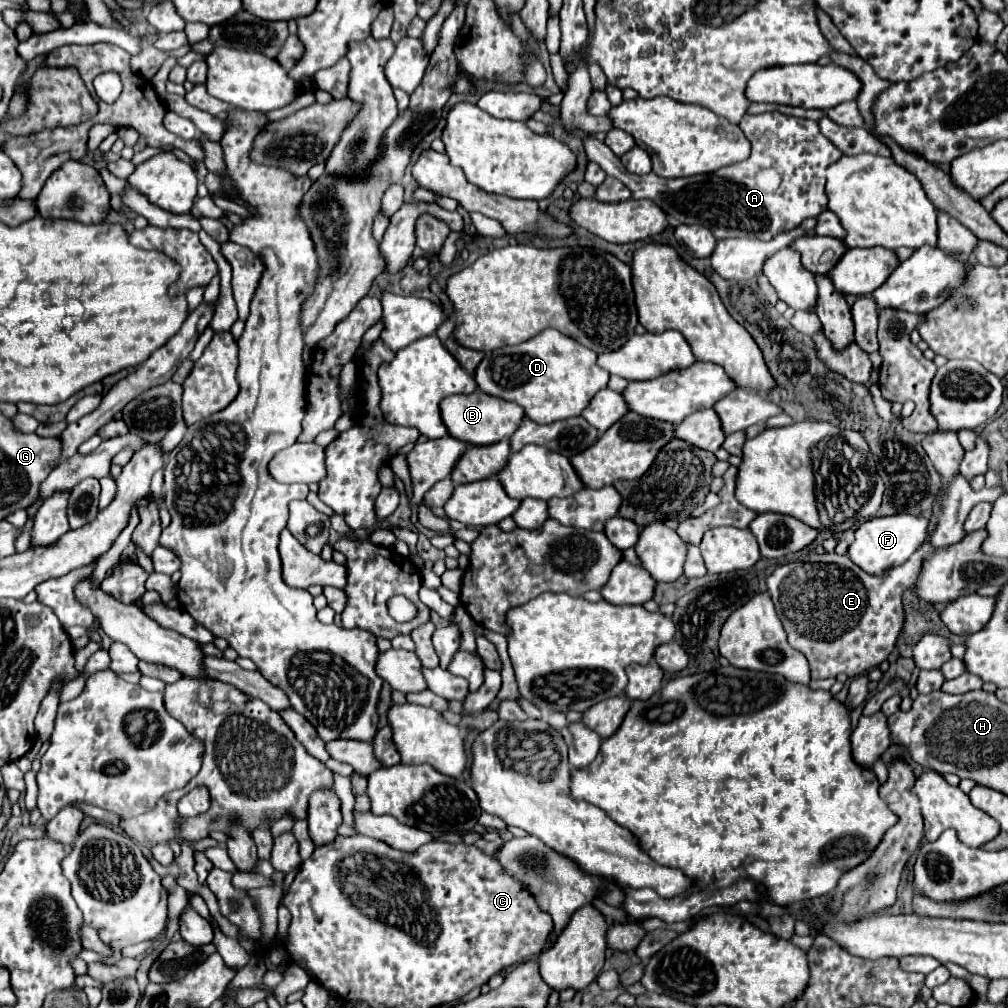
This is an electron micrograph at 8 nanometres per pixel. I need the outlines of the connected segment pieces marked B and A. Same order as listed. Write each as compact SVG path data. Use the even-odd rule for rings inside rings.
M474 390L472 394L452 394L440 402L440 410L450 436L476 446L488 446L502 438L508 438L524 420L524 410L518 404L490 396L482 390Z
M778 110L774 112L764 112L764 114L746 114L740 120L740 128L746 134L746 138L752 144L752 154L748 156L748 160L740 162L740 164L732 164L728 168L720 168L712 174L704 174L704 176L688 176L688 178L676 178L676 180L664 180L660 176L656 176L654 172L638 176L638 174L630 174L620 158L604 144L600 142L596 136L578 130L574 132L576 138L580 138L584 142L584 150L588 160L596 162L608 176L618 178L620 182L624 182L630 190L632 196L636 200L654 200L666 214L670 220L670 226L680 226L680 224L702 224L708 230L712 230L716 240L722 238L758 238L758 240L772 240L776 234L786 232L786 230L794 230L798 228L806 218L818 216L820 212L828 210L828 194L826 194L826 168L830 164L834 164L836 160L842 158L842 152L832 146L832 142L820 132L818 122L814 120L806 120L806 118L796 118L796 116L788 116L782 114Z

